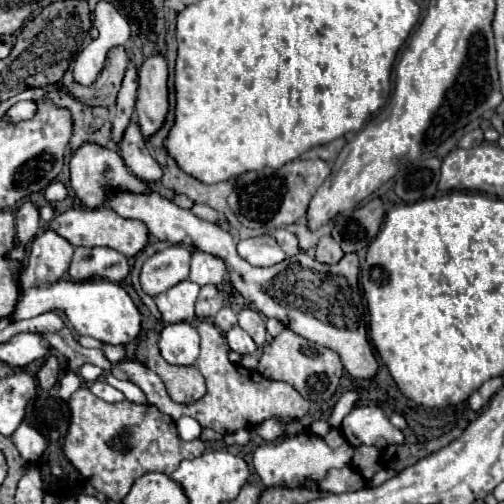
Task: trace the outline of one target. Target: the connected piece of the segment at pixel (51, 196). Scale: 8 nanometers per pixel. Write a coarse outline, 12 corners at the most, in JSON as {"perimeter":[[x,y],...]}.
{"perimeter":[[52,182],[44,190],[48,202],[60,202],[68,196],[62,182]]}

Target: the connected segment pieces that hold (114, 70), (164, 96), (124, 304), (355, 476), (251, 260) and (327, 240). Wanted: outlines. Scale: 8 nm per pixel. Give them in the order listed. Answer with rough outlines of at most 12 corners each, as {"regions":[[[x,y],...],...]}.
{"regions":[[[124,46],[108,52],[90,86],[76,84],[72,70],[62,84],[84,104],[114,106],[126,66]],[[160,52],[138,70],[136,122],[148,138],[168,112],[168,70]],[[108,280],[20,290],[10,320],[64,310],[78,336],[130,344],[142,316]],[[354,466],[334,468],[318,482],[324,492],[362,490]],[[270,234],[240,240],[238,254],[252,266],[284,260]],[[322,236],[316,260],[338,264],[344,256],[332,236]]]}

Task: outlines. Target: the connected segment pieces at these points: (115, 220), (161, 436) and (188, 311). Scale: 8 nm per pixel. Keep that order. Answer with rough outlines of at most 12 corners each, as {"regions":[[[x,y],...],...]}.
{"regions":[[[110,206],[72,208],[48,228],[72,246],[132,258],[148,244],[142,220]],[[72,394],[64,454],[122,502],[206,450],[152,404]],[[182,280],[154,300],[166,324],[194,320],[198,284]]]}

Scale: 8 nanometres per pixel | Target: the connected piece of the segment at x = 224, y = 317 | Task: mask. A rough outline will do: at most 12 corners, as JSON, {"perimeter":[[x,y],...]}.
{"perimeter":[[222,308],[214,316],[214,326],[228,332],[238,324],[232,308]]}

